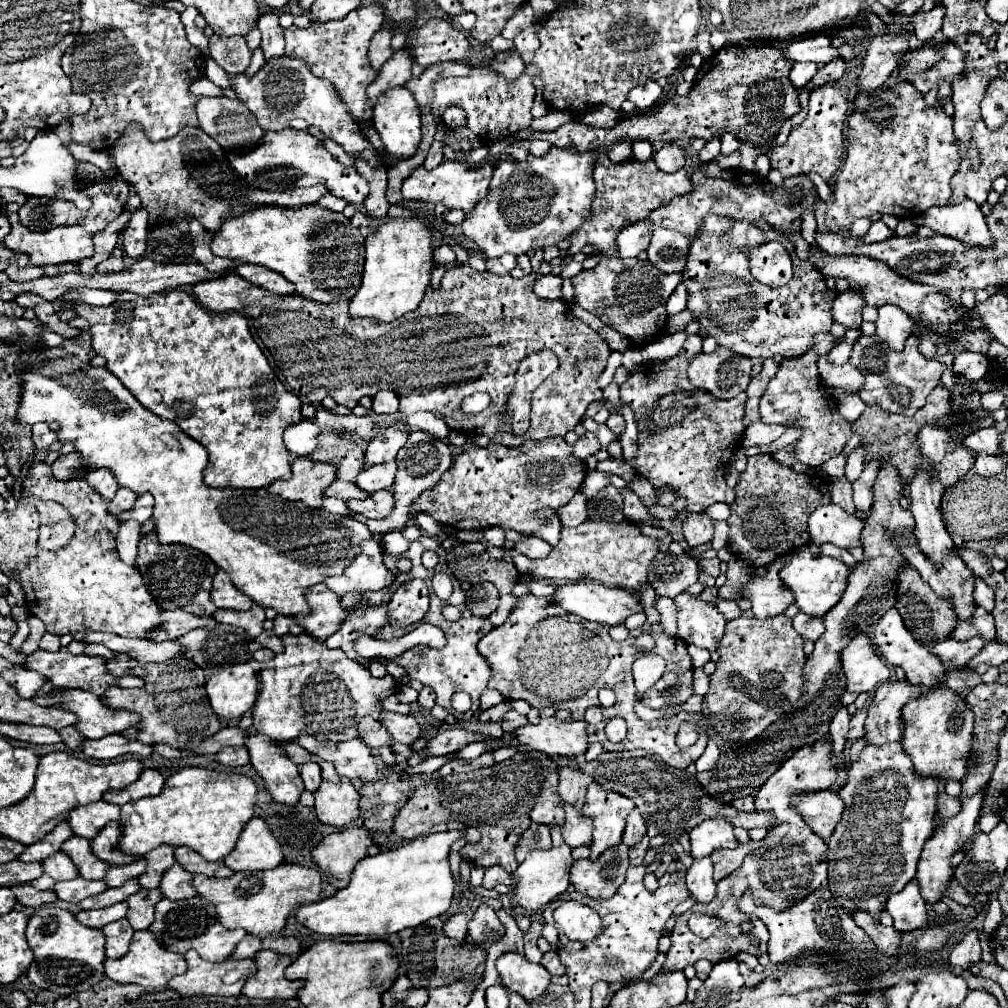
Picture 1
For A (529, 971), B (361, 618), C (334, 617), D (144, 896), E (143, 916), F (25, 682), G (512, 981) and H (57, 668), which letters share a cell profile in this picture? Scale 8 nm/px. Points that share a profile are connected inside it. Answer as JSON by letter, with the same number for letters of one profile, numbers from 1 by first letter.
{"A":1,"B":2,"C":3,"D":4,"E":4,"F":5,"G":1,"H":6}

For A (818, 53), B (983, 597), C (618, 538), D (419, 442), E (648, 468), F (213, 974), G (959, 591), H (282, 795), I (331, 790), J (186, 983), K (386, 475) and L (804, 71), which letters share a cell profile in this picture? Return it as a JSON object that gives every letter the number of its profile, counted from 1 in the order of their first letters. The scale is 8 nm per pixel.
{"A":1,"B":2,"C":3,"D":4,"E":5,"F":6,"G":7,"H":8,"I":9,"J":6,"K":10,"L":11}

